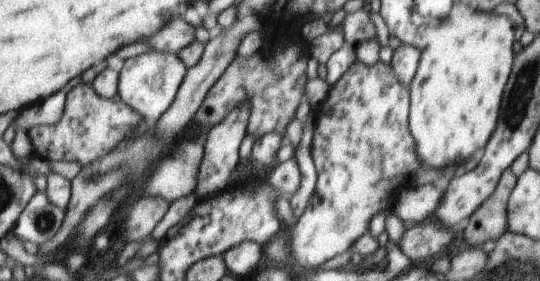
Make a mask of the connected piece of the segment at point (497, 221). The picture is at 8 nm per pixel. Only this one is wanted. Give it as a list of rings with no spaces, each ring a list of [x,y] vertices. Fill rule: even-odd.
[[[504,170],[491,194],[461,225],[462,237],[469,246],[480,247],[485,241],[494,241],[506,231],[505,205],[515,181],[512,172]]]

